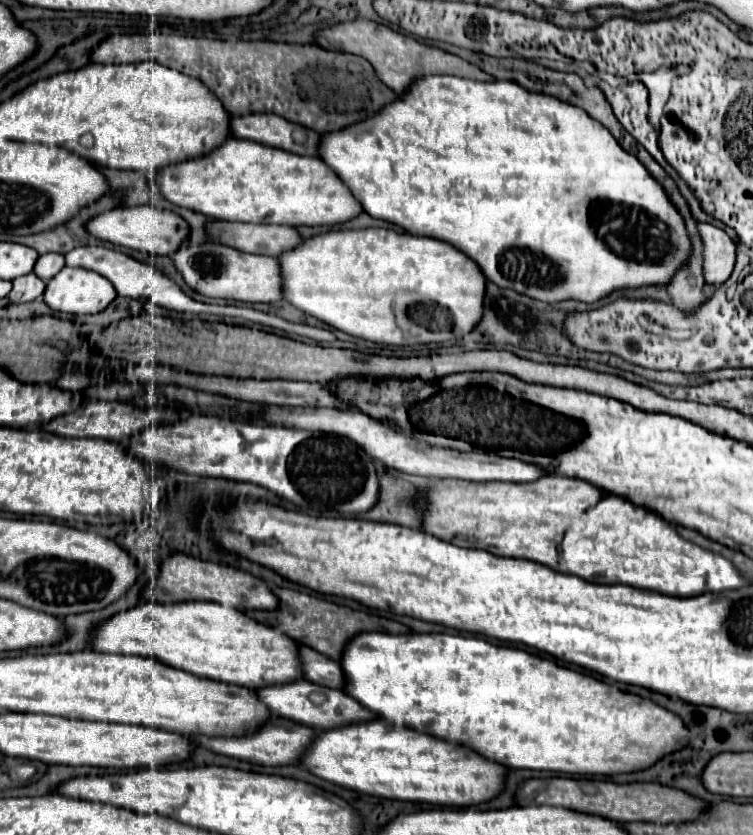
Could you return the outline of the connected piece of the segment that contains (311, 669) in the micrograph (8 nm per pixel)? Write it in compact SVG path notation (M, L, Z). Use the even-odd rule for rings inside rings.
M301 646L301 670L305 680L313 684L345 690L345 674L341 664L307 646Z

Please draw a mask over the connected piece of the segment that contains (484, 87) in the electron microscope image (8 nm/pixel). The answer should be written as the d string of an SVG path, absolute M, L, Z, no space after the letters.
M425 76L419 78L411 90L401 96L401 100L393 102L393 106L385 106L381 114L353 124L337 134L325 134L321 138L321 154L319 158L327 162L341 180L349 186L353 196L363 204L365 212L371 218L385 220L401 226L409 234L429 236L443 242L453 244L469 258L473 258L487 280L501 288L511 288L519 294L541 302L561 302L561 300L579 300L585 304L593 304L615 290L625 288L641 288L641 286L669 286L673 276L689 262L691 258L691 238L685 228L683 216L669 200L665 188L649 174L649 170L633 158L633 154L625 152L611 132L593 120L585 110L563 104L561 100L545 94L533 94L521 90L521 86L513 86L511 82L475 82L453 76Z

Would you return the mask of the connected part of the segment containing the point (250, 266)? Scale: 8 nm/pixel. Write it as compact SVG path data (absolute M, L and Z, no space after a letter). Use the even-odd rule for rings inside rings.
M205 242L201 246L183 246L181 250L177 250L177 254L173 254L173 260L185 282L203 296L251 302L251 304L255 302L269 304L283 300L281 264L277 258L247 254L231 246Z

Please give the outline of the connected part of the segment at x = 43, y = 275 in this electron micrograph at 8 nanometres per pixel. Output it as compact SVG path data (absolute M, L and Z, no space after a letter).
M43 254L43 256L39 256L33 272L43 282L49 282L49 278L53 278L63 266L65 266L65 256L63 254Z

